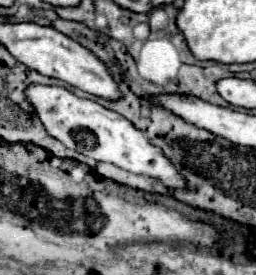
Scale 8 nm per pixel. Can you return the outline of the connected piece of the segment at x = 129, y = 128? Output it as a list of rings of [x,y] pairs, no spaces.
[[[30,85],[26,89],[28,101],[34,105],[38,119],[44,123],[48,135],[62,141],[68,149],[74,149],[82,155],[88,155],[96,161],[106,161],[118,165],[130,173],[146,175],[160,179],[166,187],[186,189],[186,177],[178,173],[176,165],[154,145],[140,129],[136,129],[130,121],[126,121],[120,113],[110,111],[96,101],[80,99],[72,91],[64,87],[46,87],[46,85]]]

